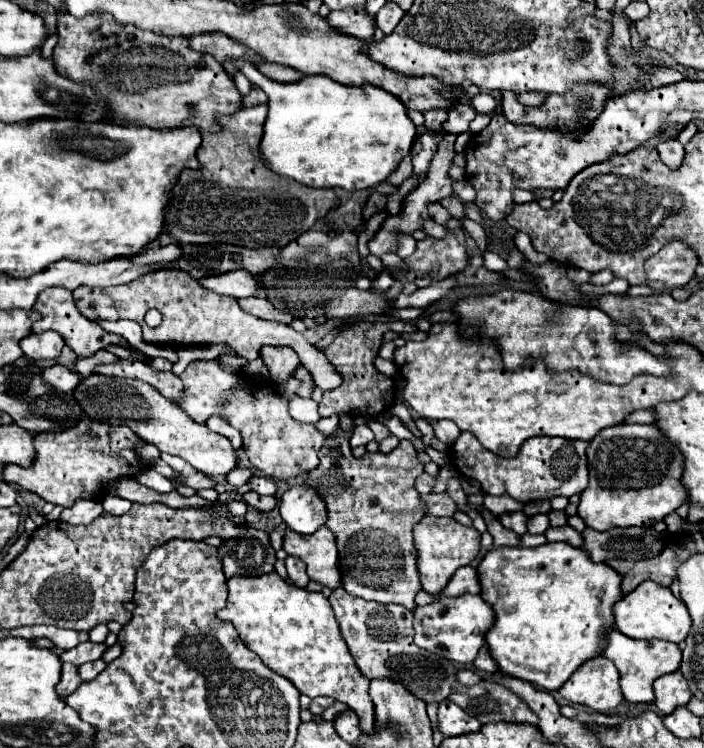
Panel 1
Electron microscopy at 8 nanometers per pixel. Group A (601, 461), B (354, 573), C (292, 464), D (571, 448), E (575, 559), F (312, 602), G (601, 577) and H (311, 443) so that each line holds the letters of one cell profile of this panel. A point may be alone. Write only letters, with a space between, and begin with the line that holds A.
A
B
C H
D
E G
F

